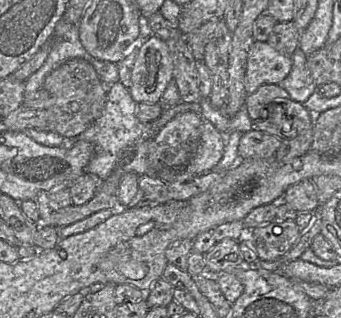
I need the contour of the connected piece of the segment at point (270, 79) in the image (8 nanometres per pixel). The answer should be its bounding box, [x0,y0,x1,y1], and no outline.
[244,41,291,94]

